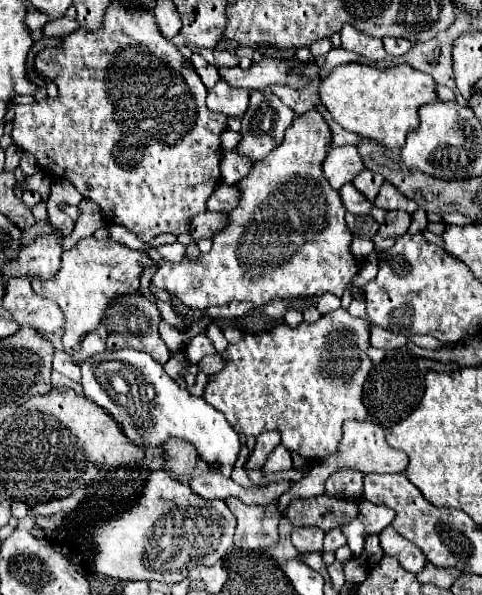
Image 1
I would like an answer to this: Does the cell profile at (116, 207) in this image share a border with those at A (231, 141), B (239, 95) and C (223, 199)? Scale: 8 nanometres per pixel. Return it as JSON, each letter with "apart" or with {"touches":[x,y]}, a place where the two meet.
{"A":{"touches":[220,139]},"B":{"touches":[212,110]},"C":{"touches":[210,196]}}

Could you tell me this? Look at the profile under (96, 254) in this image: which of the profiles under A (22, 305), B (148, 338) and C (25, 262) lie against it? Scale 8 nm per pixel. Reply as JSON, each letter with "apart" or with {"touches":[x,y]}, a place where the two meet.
{"A":{"touches":[51,301]},"B":{"touches":[114,301]},"C":{"touches":[54,273]}}

